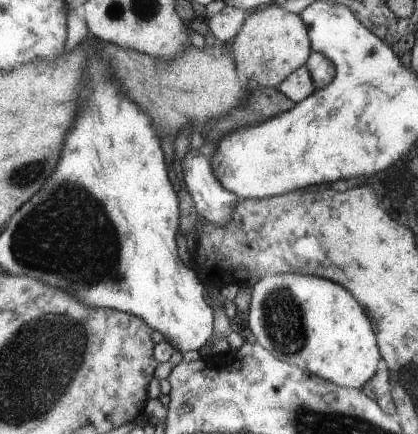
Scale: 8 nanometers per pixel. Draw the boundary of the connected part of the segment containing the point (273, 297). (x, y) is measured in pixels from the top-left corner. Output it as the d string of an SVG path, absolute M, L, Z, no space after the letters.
M270 274L260 278L252 287L248 311L248 327L256 338L279 360L297 365L310 374L316 374L345 388L360 388L377 373L382 360L379 341L367 312L342 284L323 277L291 274Z

